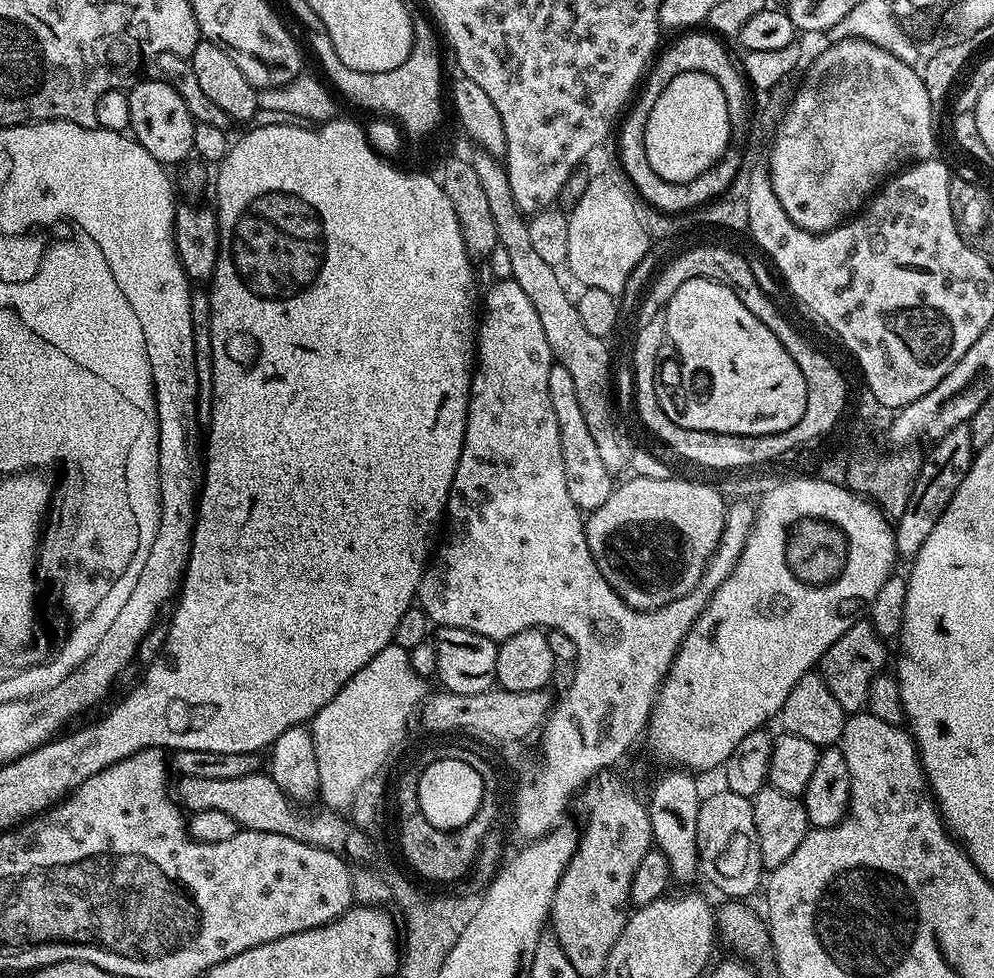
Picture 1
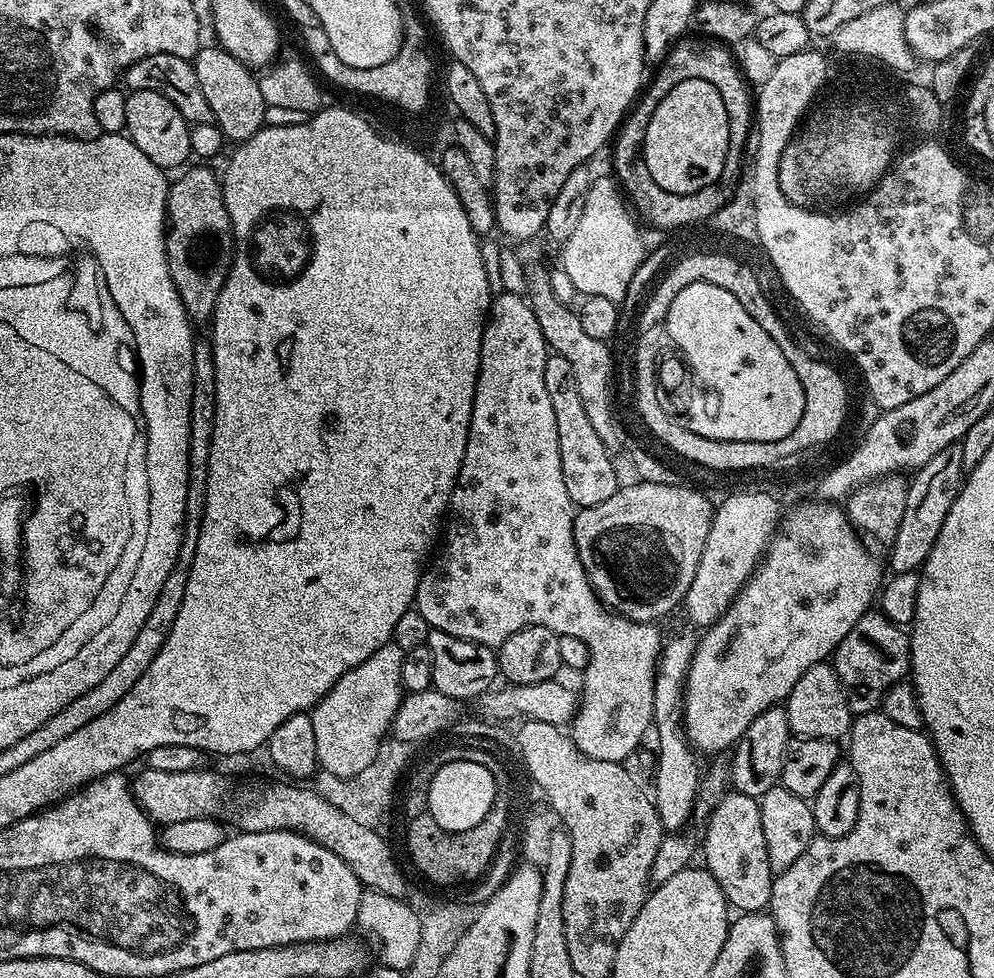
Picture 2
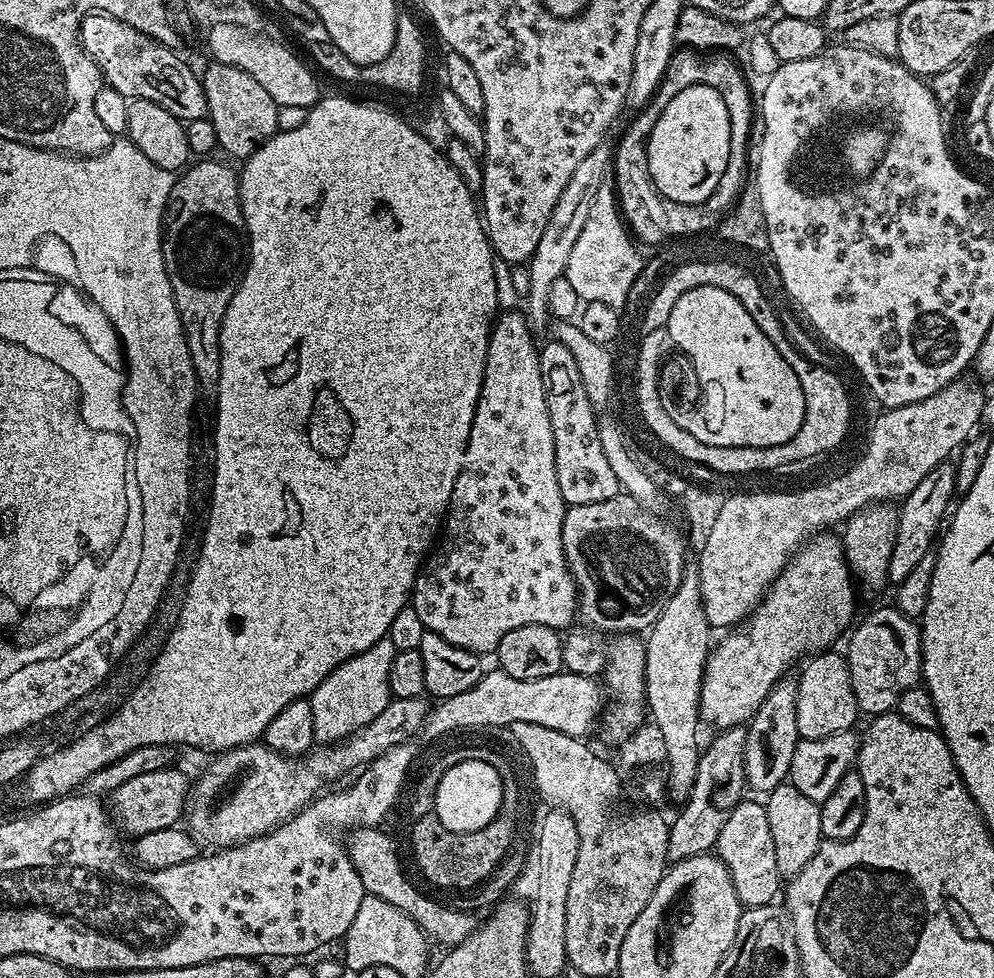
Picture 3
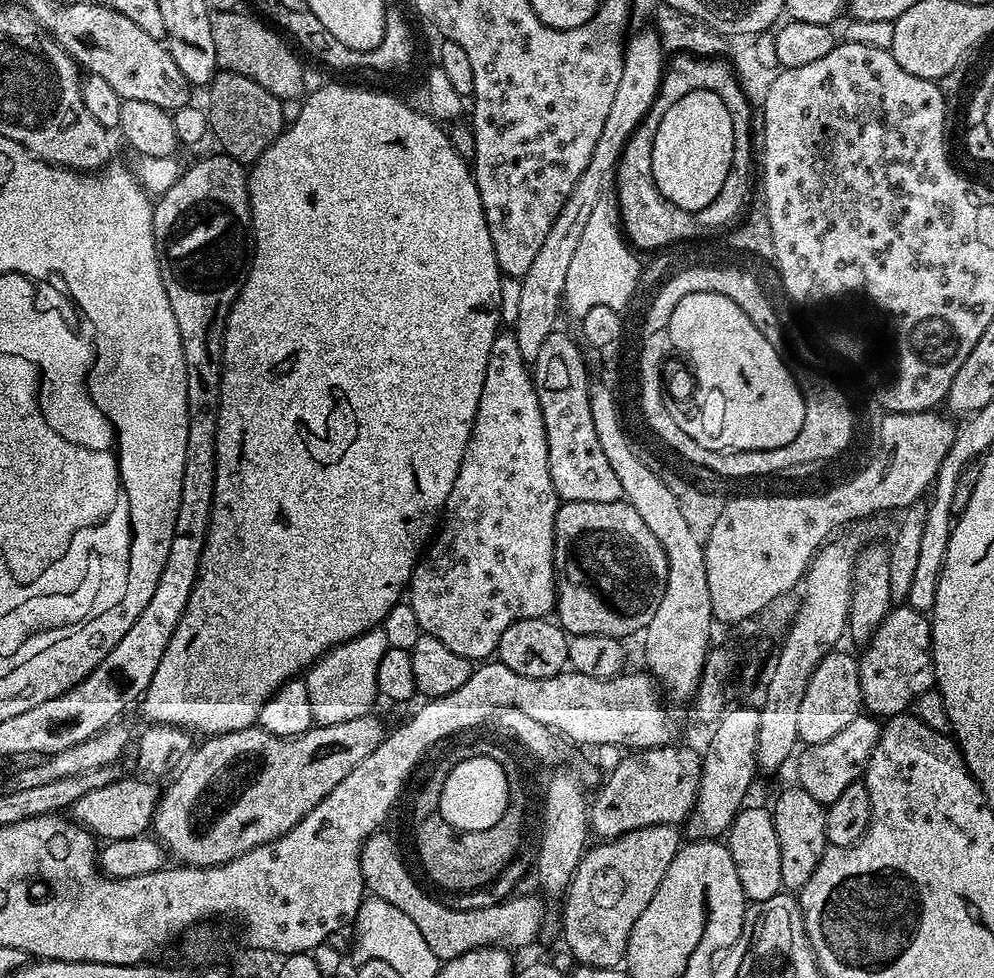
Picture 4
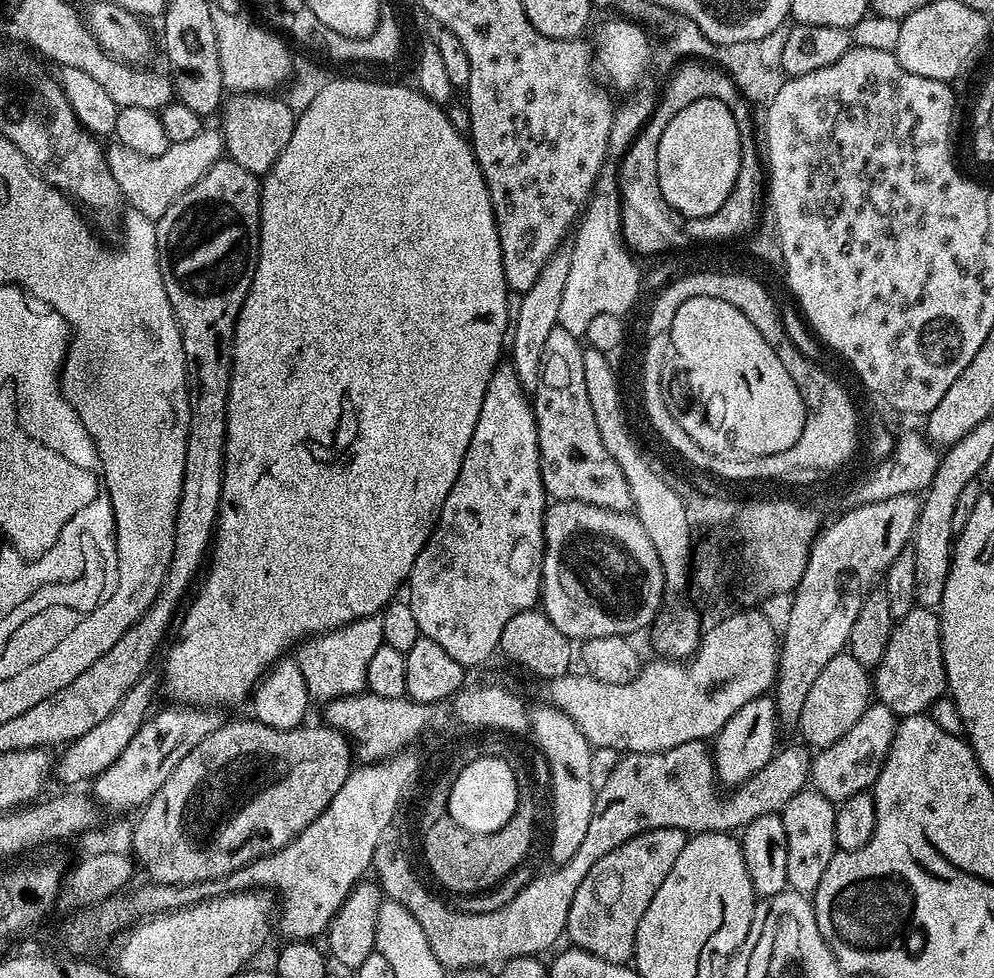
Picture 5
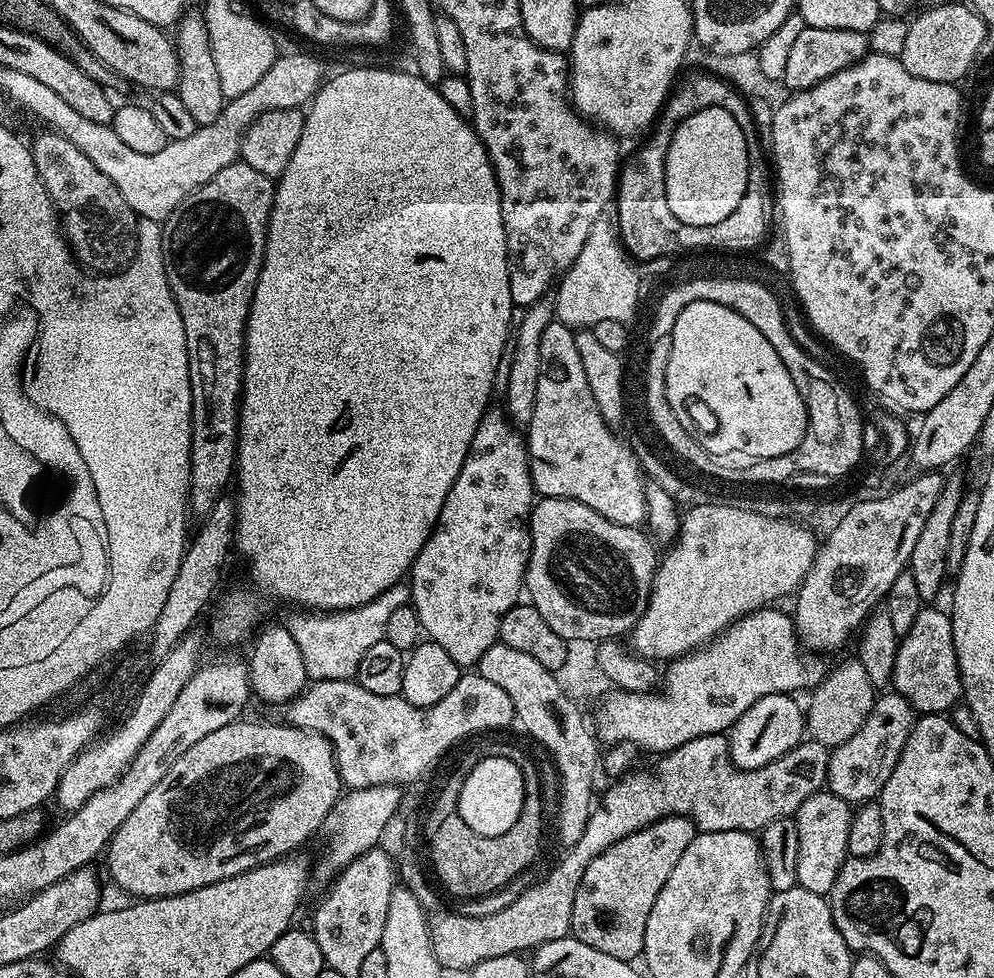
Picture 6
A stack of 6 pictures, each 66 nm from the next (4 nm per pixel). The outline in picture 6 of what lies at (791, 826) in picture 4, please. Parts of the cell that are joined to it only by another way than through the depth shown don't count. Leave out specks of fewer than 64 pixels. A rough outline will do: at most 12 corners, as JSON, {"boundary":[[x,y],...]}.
{"boundary":[[827,790],[798,806],[796,882],[827,897],[849,859],[853,805]]}

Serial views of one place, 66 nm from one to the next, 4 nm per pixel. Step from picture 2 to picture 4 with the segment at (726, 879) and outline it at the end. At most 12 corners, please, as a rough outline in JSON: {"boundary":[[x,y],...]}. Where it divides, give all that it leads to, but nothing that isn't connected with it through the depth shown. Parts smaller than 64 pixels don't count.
{"boundary":[[767,807],[736,813],[726,843],[749,901],[782,892]]}

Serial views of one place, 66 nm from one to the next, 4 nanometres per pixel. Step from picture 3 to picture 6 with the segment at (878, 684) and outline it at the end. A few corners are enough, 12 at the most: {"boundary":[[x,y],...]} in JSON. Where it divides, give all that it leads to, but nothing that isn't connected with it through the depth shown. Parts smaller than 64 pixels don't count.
{"boundary":[[920,609],[891,687],[920,714],[961,703],[952,618]]}

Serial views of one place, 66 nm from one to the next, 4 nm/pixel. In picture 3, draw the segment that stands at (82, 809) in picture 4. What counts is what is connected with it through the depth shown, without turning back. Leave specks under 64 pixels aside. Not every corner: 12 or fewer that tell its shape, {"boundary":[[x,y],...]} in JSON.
{"boundary":[[173,766],[110,793],[110,815],[135,838],[181,823],[190,776]]}

